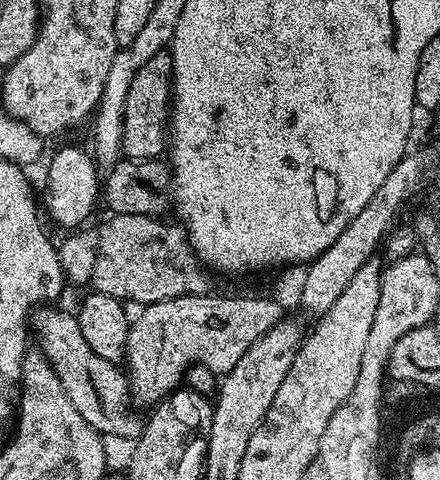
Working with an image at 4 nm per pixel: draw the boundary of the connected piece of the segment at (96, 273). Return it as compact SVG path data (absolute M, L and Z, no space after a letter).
M114 215L96 232L97 256L91 280L93 291L110 295L130 304L144 305L155 301L171 301L180 295L204 295L210 290L209 275L193 247L189 244L189 234L180 222L164 223L161 217L150 215Z

